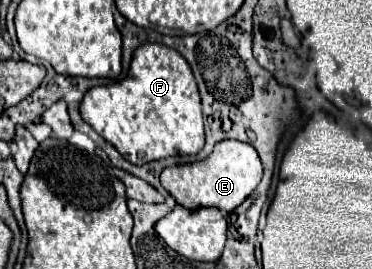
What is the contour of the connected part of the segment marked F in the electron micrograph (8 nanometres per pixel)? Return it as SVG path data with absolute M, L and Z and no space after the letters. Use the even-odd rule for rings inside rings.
M159 43L135 49L123 81L91 87L81 101L81 117L135 165L169 155L195 155L205 143L201 99L191 67L181 53Z

